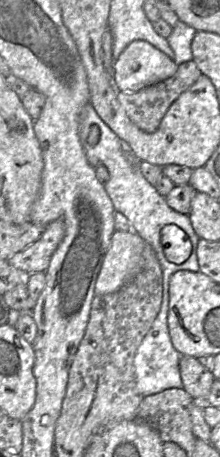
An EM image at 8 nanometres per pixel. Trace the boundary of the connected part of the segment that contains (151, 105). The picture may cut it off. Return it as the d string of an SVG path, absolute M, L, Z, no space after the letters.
M193 60L178 65L174 75L147 86L138 92L118 91L118 101L131 121L147 133L155 132L171 104L189 87L202 72Z

